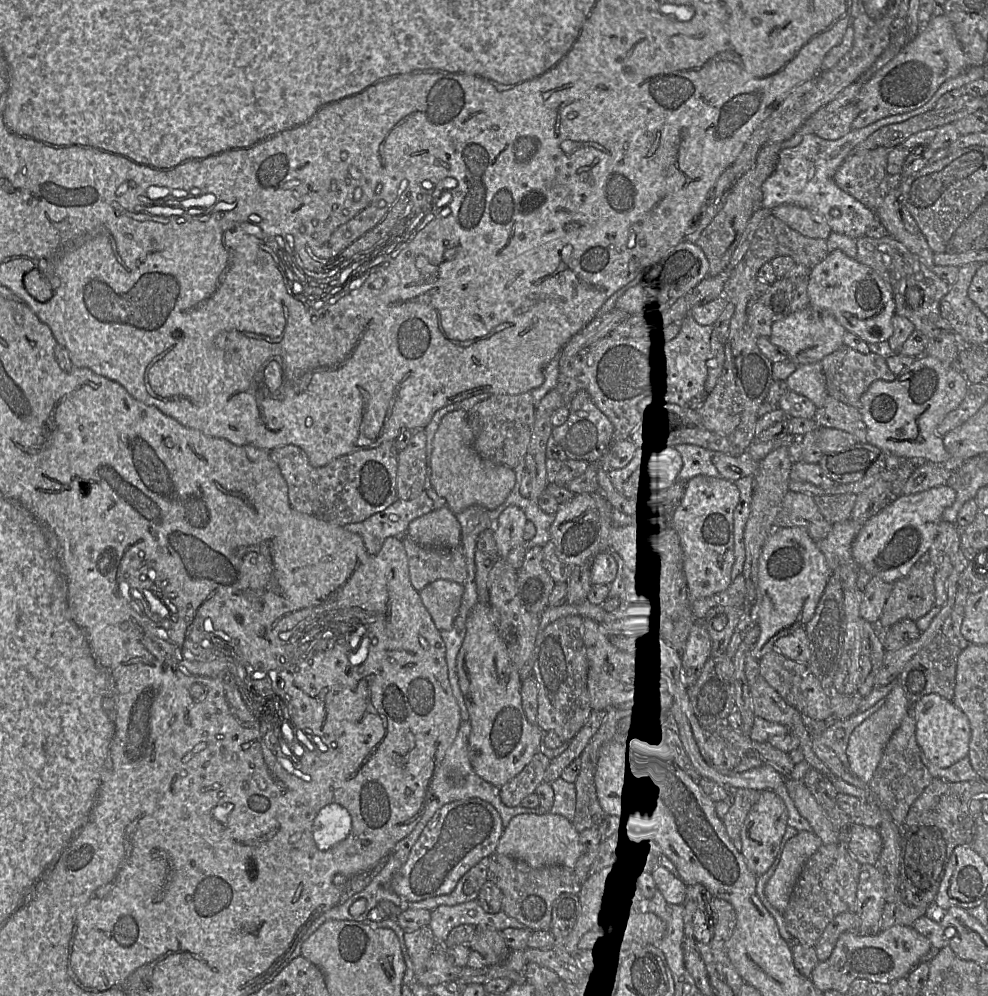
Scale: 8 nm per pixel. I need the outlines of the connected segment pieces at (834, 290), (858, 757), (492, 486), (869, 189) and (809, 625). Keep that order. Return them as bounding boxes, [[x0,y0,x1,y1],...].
[[808,250,895,343],[846,680,911,784],[430,410,515,514],[834,147,889,211],[804,573,845,691]]

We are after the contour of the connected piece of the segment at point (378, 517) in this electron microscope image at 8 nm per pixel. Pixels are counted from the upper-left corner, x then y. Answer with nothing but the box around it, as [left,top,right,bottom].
[343,489,434,555]

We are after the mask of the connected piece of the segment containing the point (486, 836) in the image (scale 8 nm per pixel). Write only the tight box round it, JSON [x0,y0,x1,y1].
[392,798,504,902]

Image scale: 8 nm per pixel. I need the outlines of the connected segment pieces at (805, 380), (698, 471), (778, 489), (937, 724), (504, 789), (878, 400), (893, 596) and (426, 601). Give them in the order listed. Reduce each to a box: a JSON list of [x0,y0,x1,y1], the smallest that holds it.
[[785,362,828,408],[675,444,721,481],[726,446,793,657],[912,693,971,768],[500,752,550,807],[860,355,968,464],[879,554,935,629],[419,580,464,631]]

